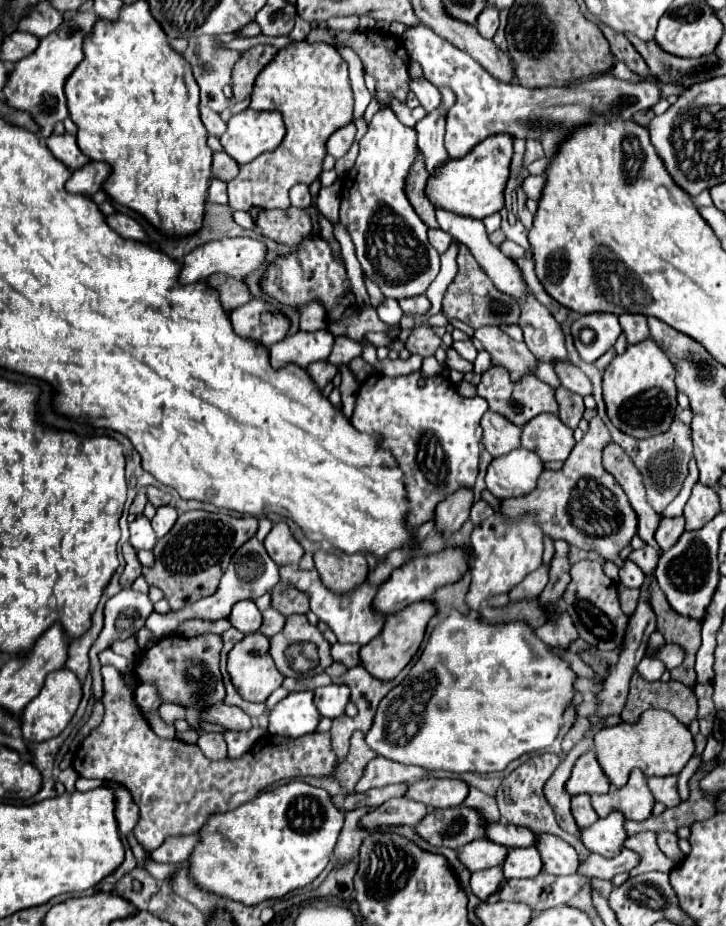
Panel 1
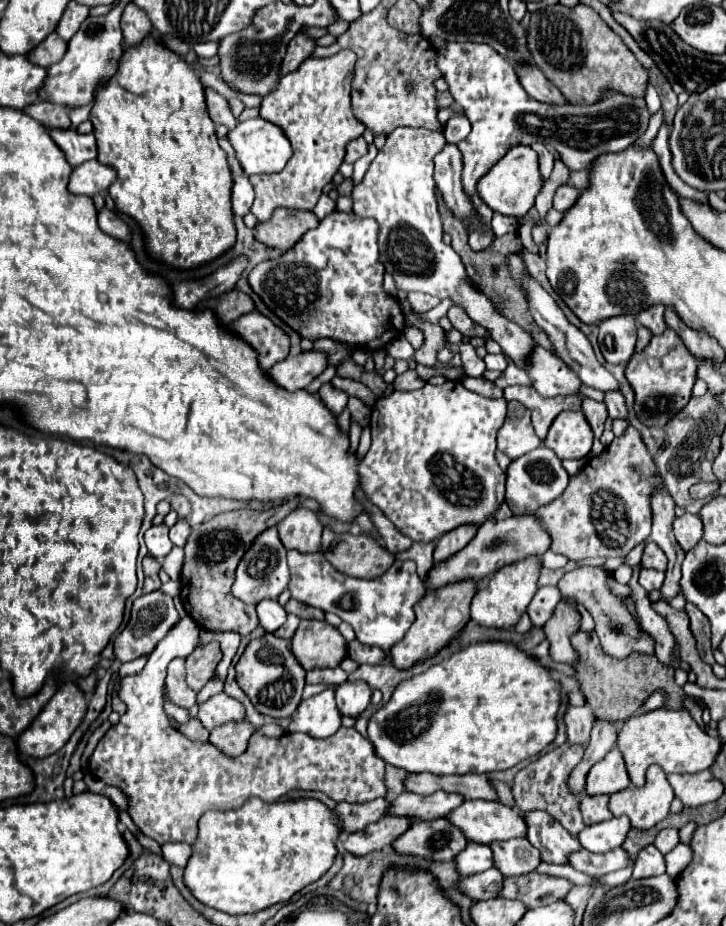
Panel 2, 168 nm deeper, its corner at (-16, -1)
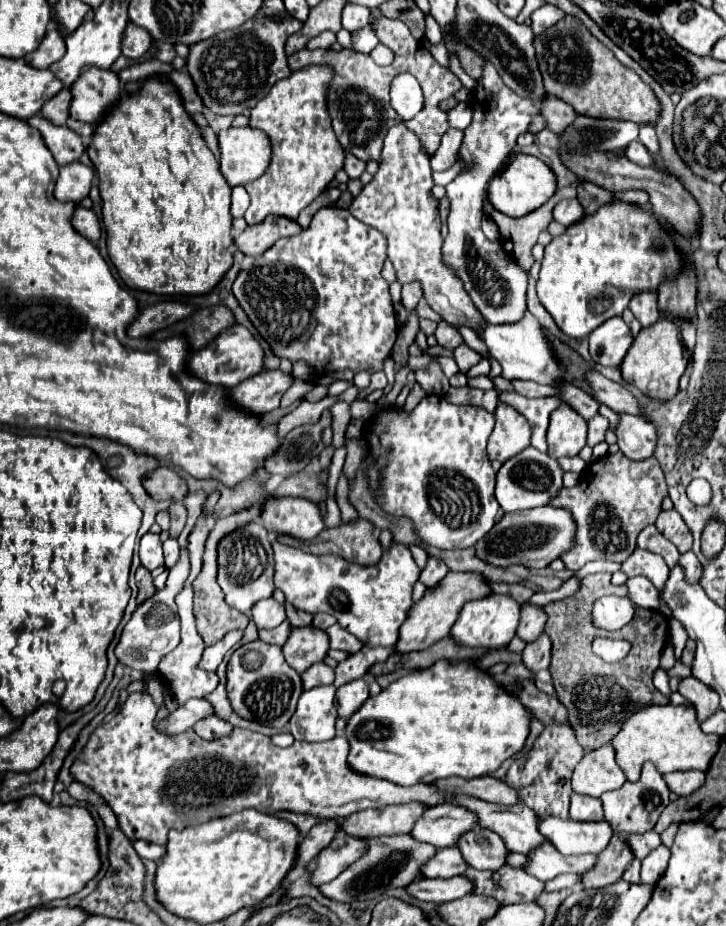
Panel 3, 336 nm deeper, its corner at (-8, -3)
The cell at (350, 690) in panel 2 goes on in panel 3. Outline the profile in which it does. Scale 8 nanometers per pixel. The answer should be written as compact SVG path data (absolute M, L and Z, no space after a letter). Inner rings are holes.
M352 680L336 690L338 716L350 718L368 698L368 684L364 680Z

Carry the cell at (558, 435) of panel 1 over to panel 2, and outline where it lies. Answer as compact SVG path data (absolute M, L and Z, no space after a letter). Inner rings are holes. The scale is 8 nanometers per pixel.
M562 412L550 426L544 446L564 458L584 458L590 454L594 432L582 412Z

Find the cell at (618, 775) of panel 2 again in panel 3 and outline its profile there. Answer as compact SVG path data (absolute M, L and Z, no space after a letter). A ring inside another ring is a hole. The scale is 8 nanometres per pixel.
M610 744L586 754L572 774L572 788L576 794L602 796L608 790L616 790L626 782L624 772L614 760L614 748Z

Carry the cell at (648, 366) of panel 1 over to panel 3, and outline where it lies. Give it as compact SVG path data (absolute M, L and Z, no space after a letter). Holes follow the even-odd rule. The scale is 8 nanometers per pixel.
M658 320L650 328L644 328L632 342L624 362L620 364L622 378L634 384L642 394L656 402L670 400L678 392L678 382L688 366L688 350L682 342L680 328L670 320Z

